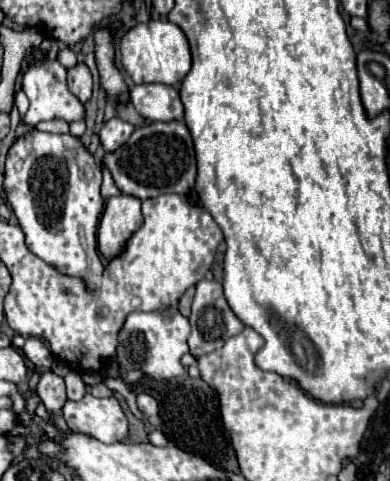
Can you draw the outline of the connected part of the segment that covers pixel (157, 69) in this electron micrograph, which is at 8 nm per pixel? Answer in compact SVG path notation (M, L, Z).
M159 19L159 21L139 23L133 29L129 29L121 39L121 65L135 85L139 83L175 85L183 81L187 71L191 69L191 51L187 37L171 21Z

